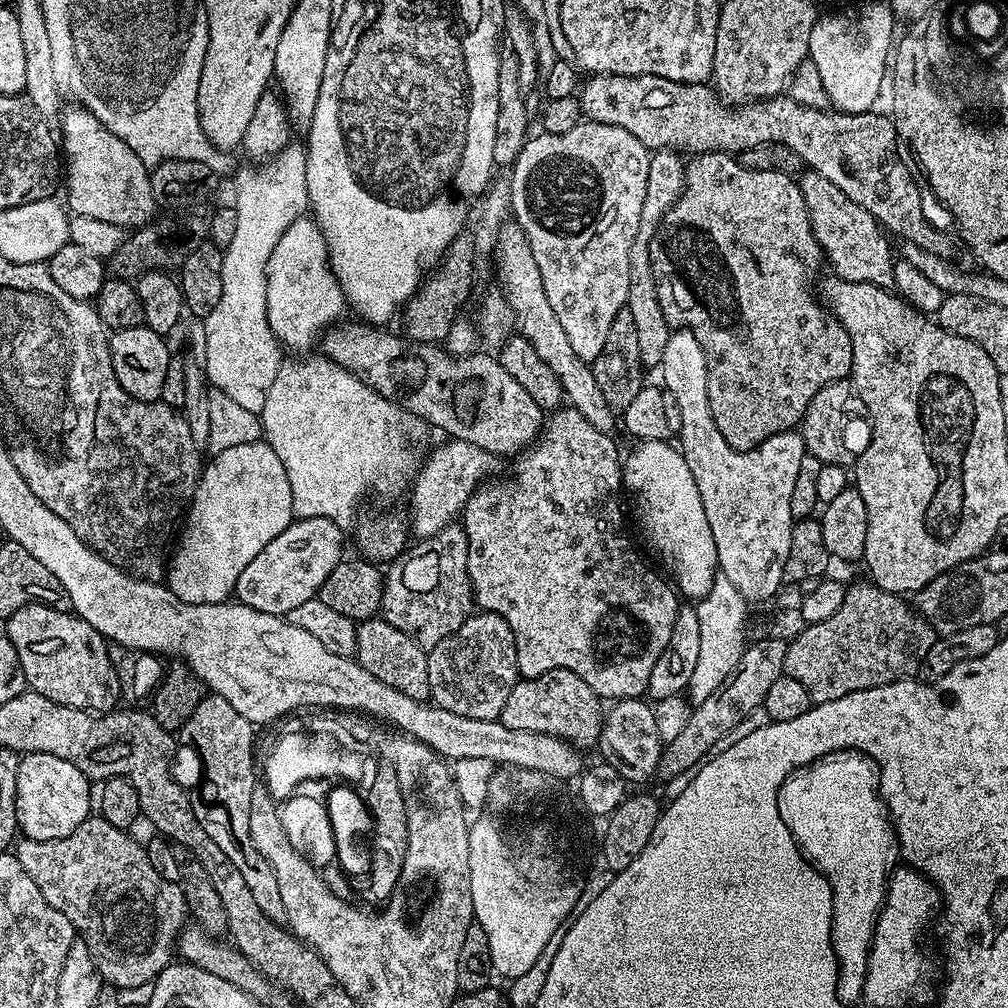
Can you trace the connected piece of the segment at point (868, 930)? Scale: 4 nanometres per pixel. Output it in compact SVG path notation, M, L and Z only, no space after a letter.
M845 750L831 752L822 759L797 768L785 780L776 795L778 814L790 830L794 842L800 848L805 860L820 871L821 877L832 887L832 949L836 955L836 997L845 1006L860 1004L864 994L868 951L872 949L872 939L876 933L876 920L884 906L888 888L888 875L893 875L900 859L900 845L896 842L896 830L892 818L880 795L880 768L875 760L863 752Z

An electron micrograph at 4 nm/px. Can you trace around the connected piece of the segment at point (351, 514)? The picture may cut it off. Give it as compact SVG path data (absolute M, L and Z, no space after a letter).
M328 357L308 358L281 363L278 375L266 394L265 405L258 413L262 436L274 454L278 454L282 466L286 466L286 478L290 478L293 517L302 520L330 518L335 524L347 526L357 519L356 507L364 496L364 488L392 492L404 483L405 487L413 479L418 468L416 443L424 436L426 422L399 403L379 395Z

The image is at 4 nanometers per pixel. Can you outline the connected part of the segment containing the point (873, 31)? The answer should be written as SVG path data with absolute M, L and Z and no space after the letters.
M887 3L860 4L857 8L844 8L841 12L828 12L817 15L814 30L810 30L808 54L818 66L818 75L822 77L822 86L826 86L828 103L837 112L870 112L877 107L876 99L880 91L885 91L886 77L890 72L890 53L894 48L892 40L892 20L894 13Z

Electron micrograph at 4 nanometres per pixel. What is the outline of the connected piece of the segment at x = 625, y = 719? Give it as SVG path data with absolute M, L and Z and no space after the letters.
M641 697L615 701L605 713L598 741L598 749L600 748L605 763L616 768L628 784L644 782L655 775L664 745L658 734L653 707L645 702L647 701Z

